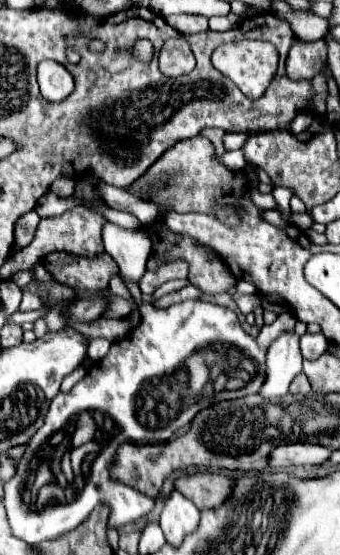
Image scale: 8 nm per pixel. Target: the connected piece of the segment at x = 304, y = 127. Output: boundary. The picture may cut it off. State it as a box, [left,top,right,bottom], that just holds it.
[291,112,313,134]

